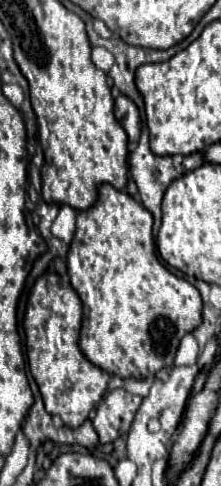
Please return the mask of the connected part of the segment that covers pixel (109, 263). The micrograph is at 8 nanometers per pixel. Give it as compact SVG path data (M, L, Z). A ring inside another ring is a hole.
M101 184L99 186L99 192L97 192L97 200L91 208L87 210L81 210L77 212L77 230L75 230L75 236L73 236L73 242L69 246L69 250L66 256L67 272L69 278L71 278L71 286L75 288L75 292L79 294L87 314L83 318L83 324L81 324L81 336L79 336L79 346L81 346L81 352L99 368L103 368L105 372L109 374L115 374L115 376L121 376L121 378L129 378L129 376L149 376L149 374L155 374L157 370L161 368L167 368L173 364L173 358L175 358L175 352L177 352L177 346L179 346L179 340L195 330L199 324L201 324L201 296L199 296L199 290L195 286L191 286L187 280L183 278L177 278L175 274L171 274L155 256L155 242L153 242L153 216L149 214L149 210L145 210L139 202L135 202L127 192L121 192L121 190L115 190L111 184Z

